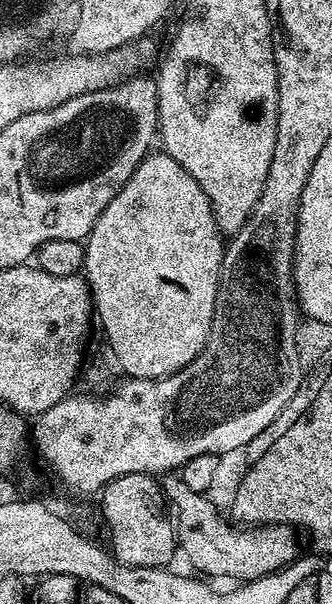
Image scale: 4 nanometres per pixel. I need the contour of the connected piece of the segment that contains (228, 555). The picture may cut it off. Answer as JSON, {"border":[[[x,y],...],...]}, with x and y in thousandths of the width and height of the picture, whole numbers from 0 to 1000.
{"border":[[[494,788],[485,816],[509,838],[536,907],[575,927],[578,939],[602,942],[599,949],[627,957],[684,954],[711,955],[708,962],[720,965],[762,962],[840,945],[904,921],[907,909],[889,891],[895,882],[886,874],[723,873],[660,851],[660,843],[633,829],[633,821],[584,816],[569,806],[557,806],[548,788]]]}

